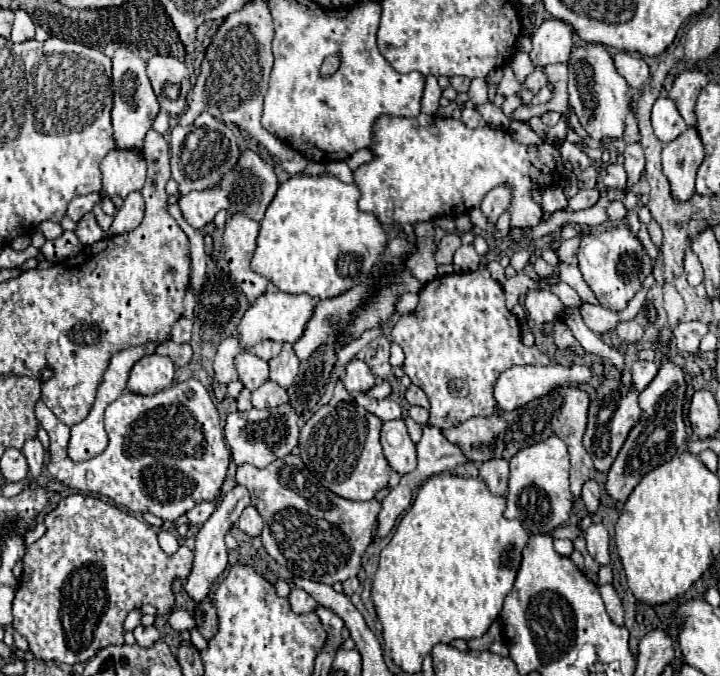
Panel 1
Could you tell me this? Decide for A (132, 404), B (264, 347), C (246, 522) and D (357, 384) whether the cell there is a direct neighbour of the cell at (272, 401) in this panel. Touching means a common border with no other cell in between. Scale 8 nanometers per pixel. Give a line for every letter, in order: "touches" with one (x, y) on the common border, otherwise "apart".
A: apart
B: apart
C: apart
D: apart

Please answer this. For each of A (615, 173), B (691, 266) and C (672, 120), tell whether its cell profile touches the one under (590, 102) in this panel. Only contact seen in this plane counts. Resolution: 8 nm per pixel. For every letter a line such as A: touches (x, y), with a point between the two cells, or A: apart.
A: apart
B: apart
C: apart

